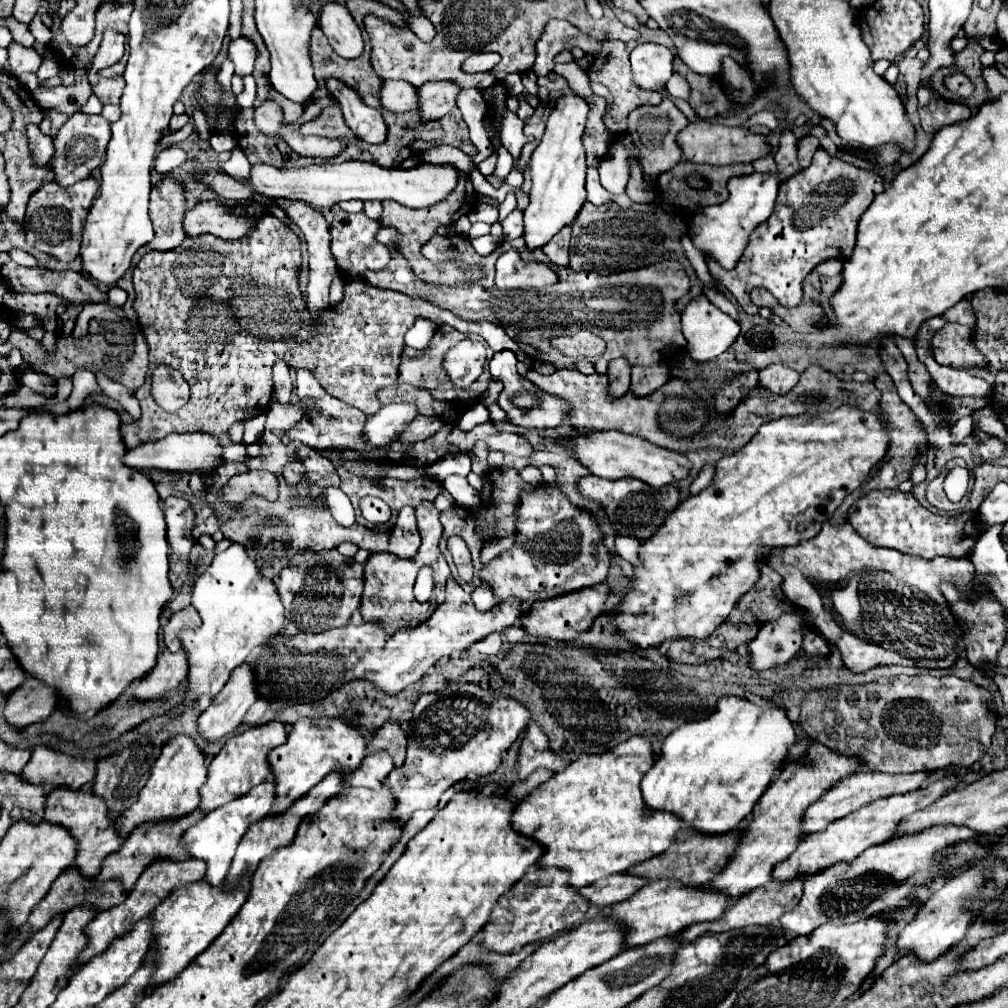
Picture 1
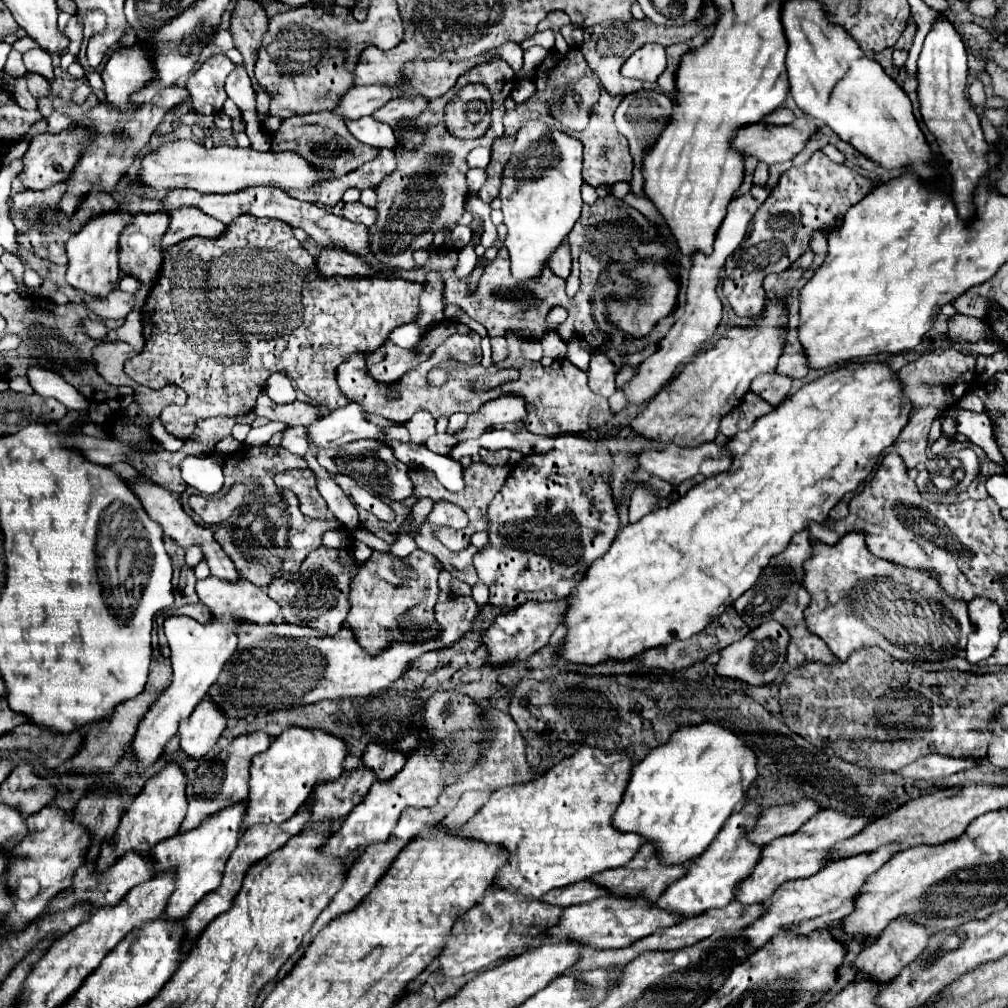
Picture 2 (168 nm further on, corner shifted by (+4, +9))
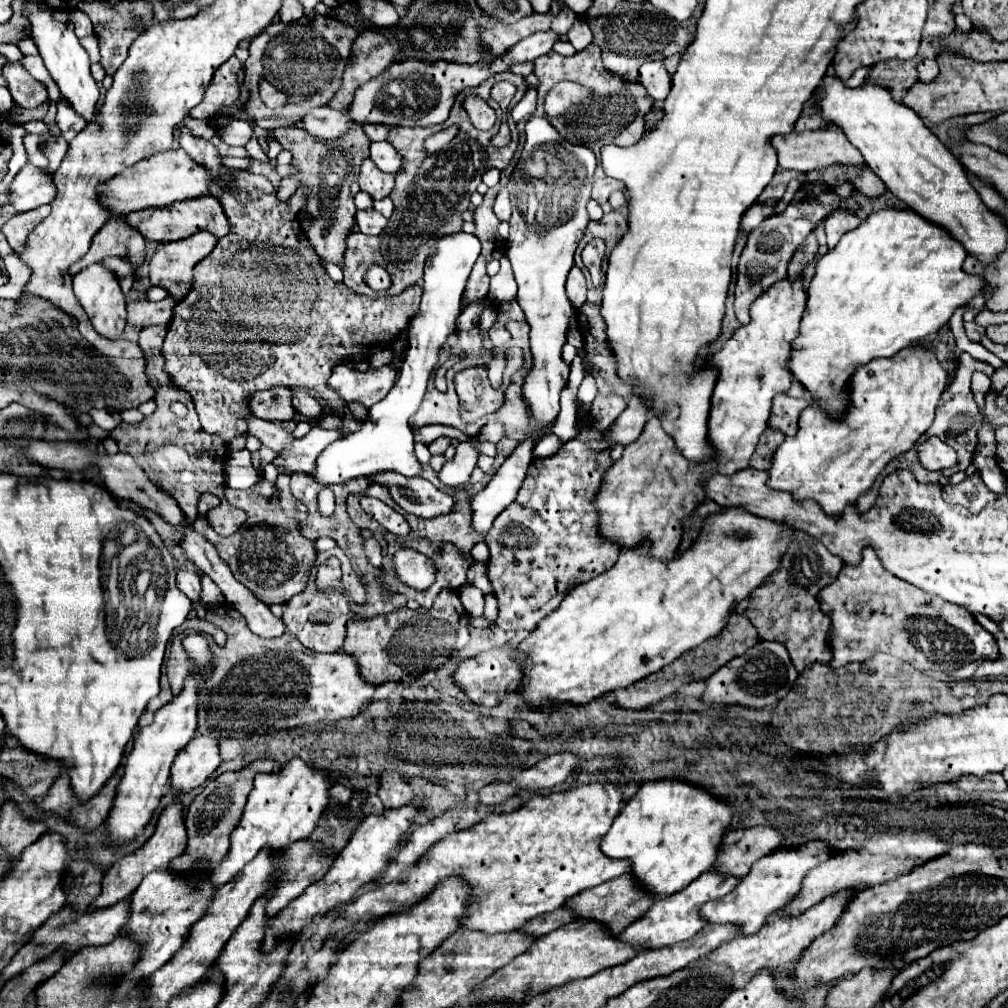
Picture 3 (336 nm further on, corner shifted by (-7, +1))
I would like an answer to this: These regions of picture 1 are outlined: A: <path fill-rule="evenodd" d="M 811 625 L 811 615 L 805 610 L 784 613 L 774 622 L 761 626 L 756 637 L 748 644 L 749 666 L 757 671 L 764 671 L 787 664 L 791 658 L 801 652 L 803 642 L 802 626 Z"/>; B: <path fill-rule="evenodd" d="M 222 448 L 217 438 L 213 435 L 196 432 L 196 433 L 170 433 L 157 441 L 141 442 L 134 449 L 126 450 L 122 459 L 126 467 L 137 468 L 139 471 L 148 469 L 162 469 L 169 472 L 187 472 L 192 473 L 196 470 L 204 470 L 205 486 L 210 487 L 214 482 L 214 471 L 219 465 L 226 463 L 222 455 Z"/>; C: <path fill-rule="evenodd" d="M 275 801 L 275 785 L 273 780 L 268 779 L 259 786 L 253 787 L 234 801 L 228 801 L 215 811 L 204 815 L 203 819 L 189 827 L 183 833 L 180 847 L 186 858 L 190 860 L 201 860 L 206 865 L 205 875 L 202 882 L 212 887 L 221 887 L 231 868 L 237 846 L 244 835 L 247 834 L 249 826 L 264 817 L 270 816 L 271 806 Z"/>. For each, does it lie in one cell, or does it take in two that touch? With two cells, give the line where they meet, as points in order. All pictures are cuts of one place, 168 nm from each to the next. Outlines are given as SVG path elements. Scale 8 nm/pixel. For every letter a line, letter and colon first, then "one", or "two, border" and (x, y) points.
A: one
B: one
C: one

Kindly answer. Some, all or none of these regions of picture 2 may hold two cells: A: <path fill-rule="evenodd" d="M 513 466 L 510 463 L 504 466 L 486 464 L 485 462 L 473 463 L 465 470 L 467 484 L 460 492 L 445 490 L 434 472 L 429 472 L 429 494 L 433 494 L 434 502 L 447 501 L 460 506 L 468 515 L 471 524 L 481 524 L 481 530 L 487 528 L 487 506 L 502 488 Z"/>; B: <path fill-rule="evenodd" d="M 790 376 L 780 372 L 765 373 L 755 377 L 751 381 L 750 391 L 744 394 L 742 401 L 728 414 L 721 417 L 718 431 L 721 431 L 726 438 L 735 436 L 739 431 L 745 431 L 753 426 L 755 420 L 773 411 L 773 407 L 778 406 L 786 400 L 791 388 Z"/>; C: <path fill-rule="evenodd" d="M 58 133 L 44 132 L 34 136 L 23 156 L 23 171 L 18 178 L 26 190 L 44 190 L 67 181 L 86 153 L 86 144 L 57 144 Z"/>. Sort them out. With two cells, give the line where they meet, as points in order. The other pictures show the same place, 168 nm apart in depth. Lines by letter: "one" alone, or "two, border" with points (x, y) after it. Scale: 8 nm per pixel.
A: one
B: two, border (749, 391), (753, 391), (773, 406)
C: one

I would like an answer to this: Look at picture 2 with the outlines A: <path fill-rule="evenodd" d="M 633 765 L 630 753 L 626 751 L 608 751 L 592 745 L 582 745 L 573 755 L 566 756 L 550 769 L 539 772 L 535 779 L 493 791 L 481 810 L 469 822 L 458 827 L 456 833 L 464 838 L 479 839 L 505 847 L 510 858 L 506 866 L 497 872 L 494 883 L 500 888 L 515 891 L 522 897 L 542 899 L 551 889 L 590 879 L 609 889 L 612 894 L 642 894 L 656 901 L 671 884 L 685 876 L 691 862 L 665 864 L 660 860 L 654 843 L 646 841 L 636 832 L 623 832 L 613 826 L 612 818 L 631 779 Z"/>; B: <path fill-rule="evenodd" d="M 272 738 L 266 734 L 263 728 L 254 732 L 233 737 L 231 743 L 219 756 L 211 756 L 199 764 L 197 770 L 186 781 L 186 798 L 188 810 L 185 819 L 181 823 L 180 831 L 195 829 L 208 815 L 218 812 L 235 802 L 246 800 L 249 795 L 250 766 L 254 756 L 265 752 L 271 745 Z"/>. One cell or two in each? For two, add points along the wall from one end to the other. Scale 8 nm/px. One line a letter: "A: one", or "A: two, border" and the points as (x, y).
A: two, border (645, 840), (628, 861), (622, 865), (598, 871), (589, 878)
B: one

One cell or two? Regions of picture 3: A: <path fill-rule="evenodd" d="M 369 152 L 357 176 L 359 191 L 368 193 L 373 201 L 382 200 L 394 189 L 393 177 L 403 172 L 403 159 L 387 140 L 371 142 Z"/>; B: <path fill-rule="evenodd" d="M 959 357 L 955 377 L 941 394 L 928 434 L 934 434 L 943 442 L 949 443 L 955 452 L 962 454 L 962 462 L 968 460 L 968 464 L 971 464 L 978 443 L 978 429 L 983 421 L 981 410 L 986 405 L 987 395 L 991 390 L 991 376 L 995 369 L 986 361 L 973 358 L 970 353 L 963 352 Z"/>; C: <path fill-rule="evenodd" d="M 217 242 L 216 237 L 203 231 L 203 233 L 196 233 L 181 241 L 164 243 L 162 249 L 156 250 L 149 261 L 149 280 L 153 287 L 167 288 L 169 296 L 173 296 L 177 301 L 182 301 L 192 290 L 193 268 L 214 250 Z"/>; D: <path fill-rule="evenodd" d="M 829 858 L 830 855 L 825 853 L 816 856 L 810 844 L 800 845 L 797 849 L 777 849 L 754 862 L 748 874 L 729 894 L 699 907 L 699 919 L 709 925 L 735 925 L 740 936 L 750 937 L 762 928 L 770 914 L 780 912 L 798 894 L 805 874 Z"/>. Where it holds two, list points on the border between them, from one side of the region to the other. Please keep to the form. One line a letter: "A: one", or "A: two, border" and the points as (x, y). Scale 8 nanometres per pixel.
A: two, border (369, 158), (382, 172), (388, 173), (392, 177)
B: two, border (990, 376), (978, 370), (970, 379), (970, 392), (975, 403), (981, 409)
C: one
D: one

